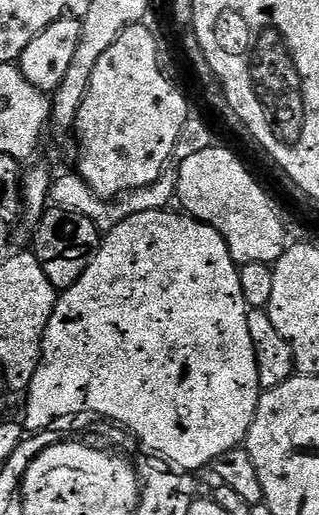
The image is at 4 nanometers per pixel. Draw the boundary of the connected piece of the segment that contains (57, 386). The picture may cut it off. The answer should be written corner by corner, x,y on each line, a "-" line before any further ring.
172,210
136,213
105,232
79,279
59,294
52,317
44,329
42,354
38,360
36,377
32,377
29,387
24,392
24,427
27,432
53,428
59,422
57,419
66,419
69,415
82,415
85,411
91,411
94,415
103,415
104,418
127,427
148,450
163,455
168,462
175,463
170,465
186,473
197,473
201,467
209,468
214,459
220,457
220,453
228,453
228,449
245,444
248,429
256,417
258,396
263,390
256,365
256,349
252,345
251,335
248,334
248,308
244,301
244,293
240,289
239,264
230,256
224,237
220,237
216,229
188,214

